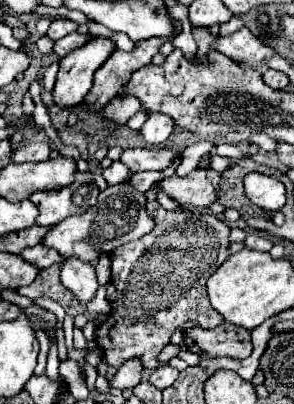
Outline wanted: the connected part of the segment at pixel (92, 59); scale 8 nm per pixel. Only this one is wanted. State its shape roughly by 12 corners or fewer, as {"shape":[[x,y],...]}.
{"shape":[[92,36],[60,60],[54,102],[78,106],[116,50]]}

